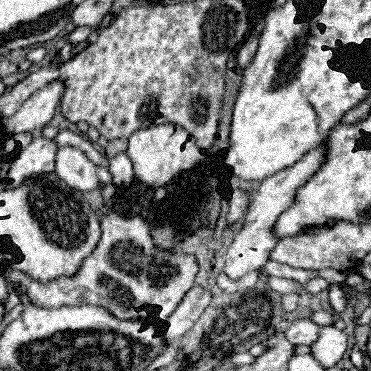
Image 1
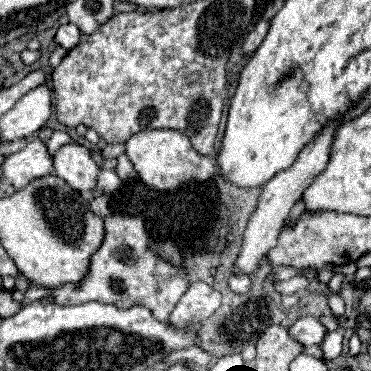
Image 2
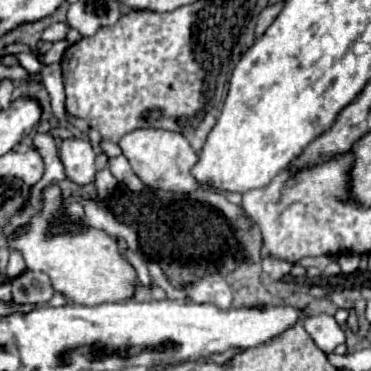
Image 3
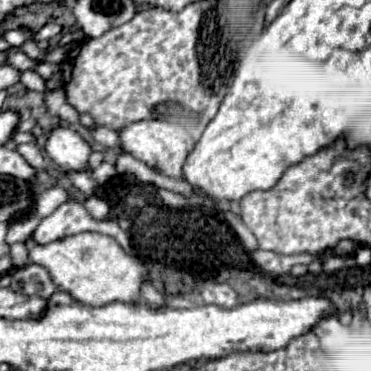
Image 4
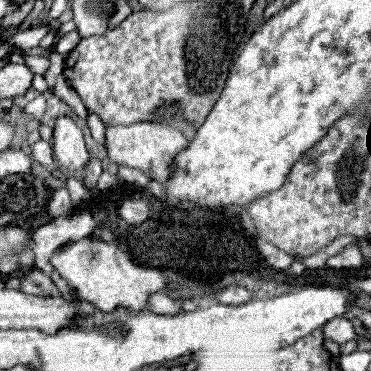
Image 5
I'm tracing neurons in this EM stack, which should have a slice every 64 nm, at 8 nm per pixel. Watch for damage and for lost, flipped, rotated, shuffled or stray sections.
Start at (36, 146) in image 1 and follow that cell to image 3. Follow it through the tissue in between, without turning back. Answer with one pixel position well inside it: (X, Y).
(29, 166)

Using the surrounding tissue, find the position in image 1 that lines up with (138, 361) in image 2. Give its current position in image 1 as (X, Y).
(139, 364)

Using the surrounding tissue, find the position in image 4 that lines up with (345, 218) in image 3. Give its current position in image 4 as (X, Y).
(345, 217)

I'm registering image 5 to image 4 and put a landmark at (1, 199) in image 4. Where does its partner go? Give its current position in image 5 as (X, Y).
(6, 200)

